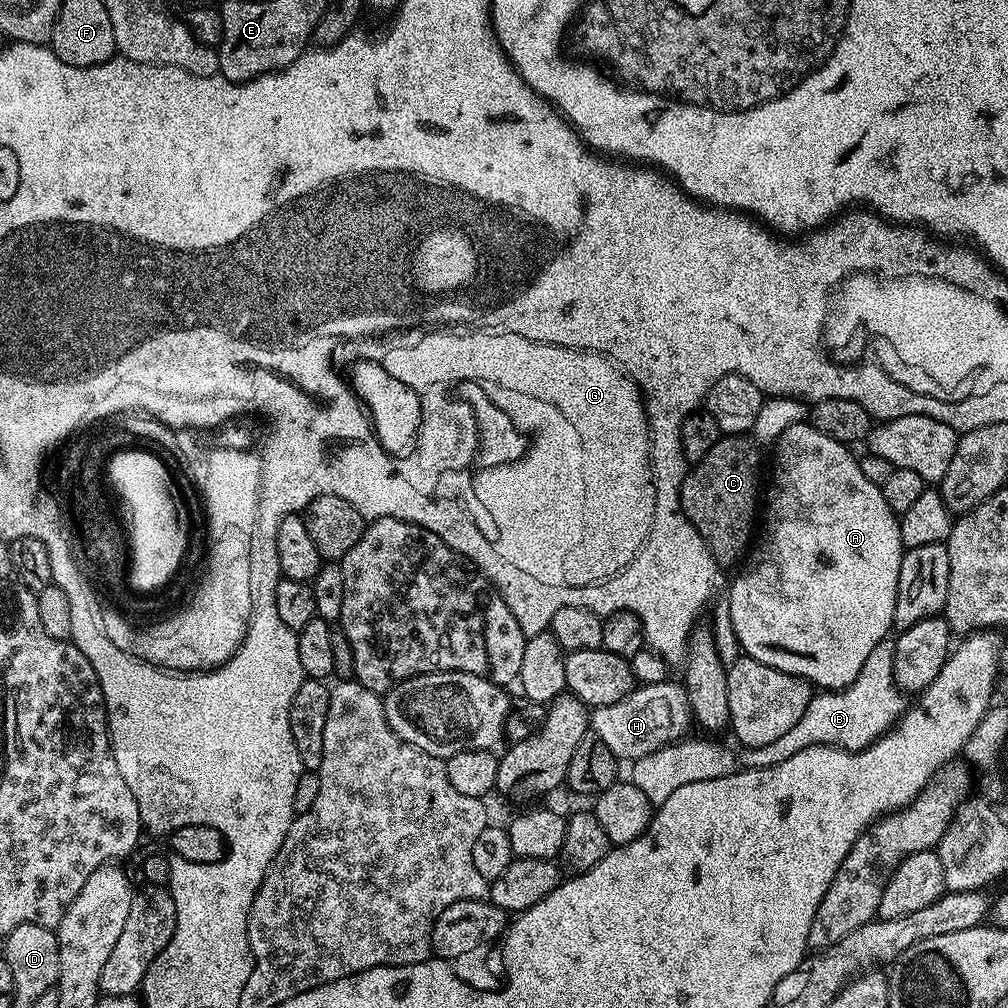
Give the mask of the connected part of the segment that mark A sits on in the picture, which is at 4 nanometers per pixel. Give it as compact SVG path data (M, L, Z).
M801 422L789 426L786 431L779 436L779 439L775 441L774 448L776 448L776 469L772 472L772 484L776 489L772 492L772 497L767 497L766 504L769 504L768 508L768 521L765 522L764 528L764 541L760 544L760 549L756 553L753 551L752 565L737 578L732 584L732 589L728 592L728 608L726 608L726 615L730 618L732 623L732 629L736 635L736 643L742 649L743 655L754 658L758 662L762 662L766 666L770 666L774 670L782 670L786 674L791 676L799 676L801 680L807 682L809 685L817 686L824 690L843 690L848 687L849 684L853 684L858 678L858 674L866 666L866 658L870 658L870 650L874 650L874 646L878 646L878 642L889 639L890 633L894 628L894 606L896 605L896 595L898 594L898 570L900 569L900 563L905 554L905 546L900 540L900 521L897 513L890 510L890 506L886 506L886 498L882 498L882 490L878 484L870 482L870 478L866 478L866 474L862 474L860 469L859 459L854 455L852 457L853 449L847 444L843 444L841 440L835 440L833 436L828 436L820 427L817 427L811 422Z

